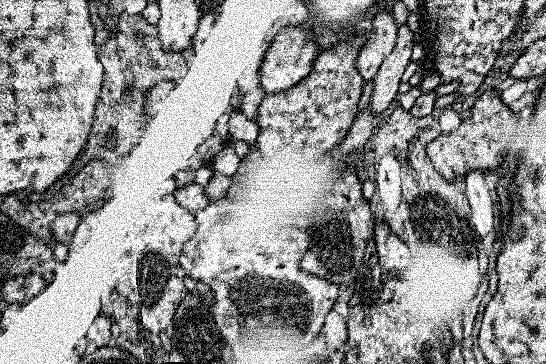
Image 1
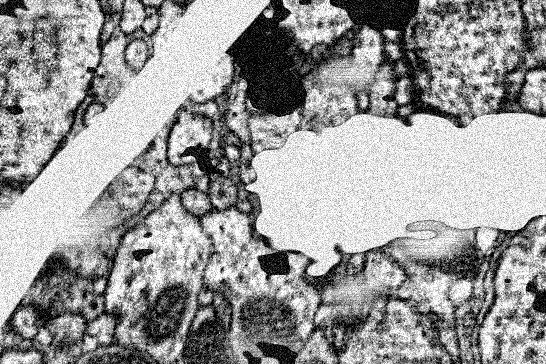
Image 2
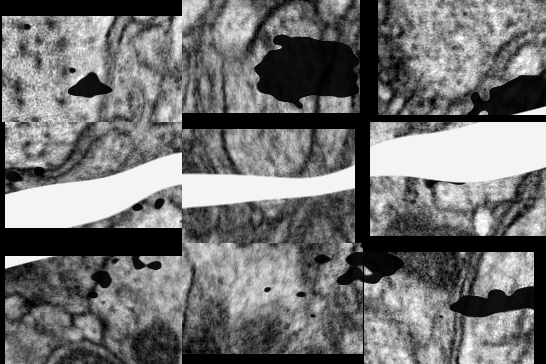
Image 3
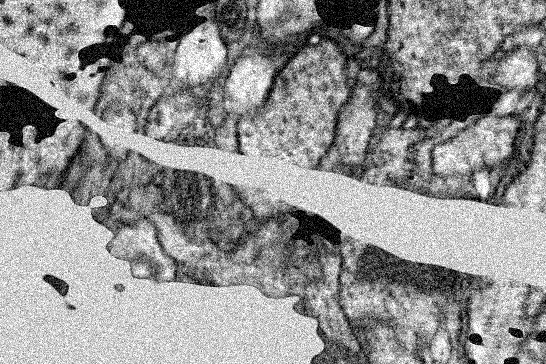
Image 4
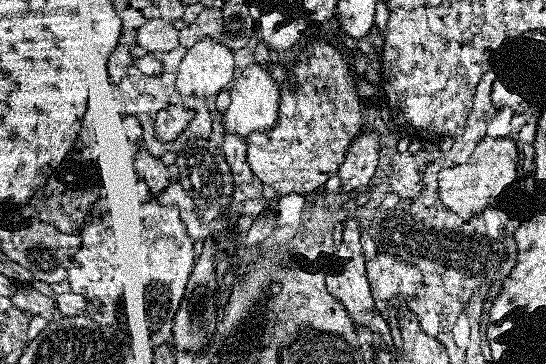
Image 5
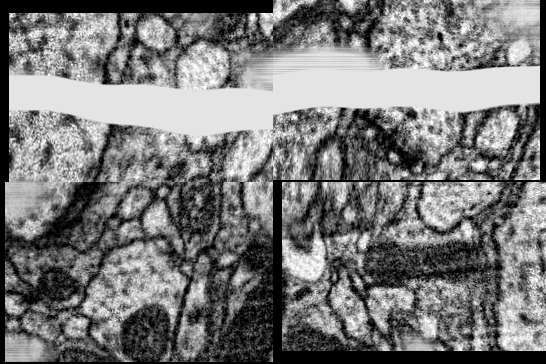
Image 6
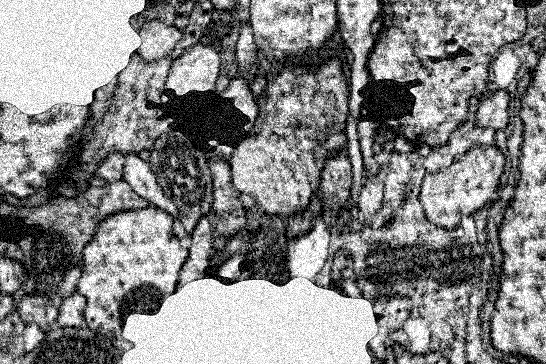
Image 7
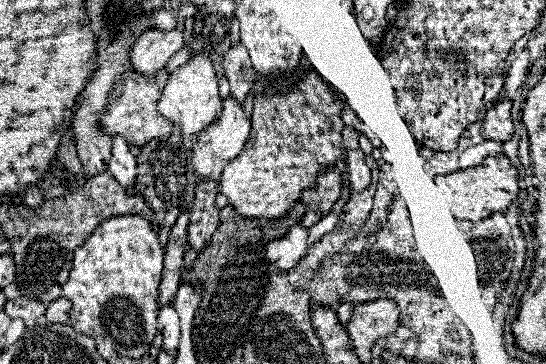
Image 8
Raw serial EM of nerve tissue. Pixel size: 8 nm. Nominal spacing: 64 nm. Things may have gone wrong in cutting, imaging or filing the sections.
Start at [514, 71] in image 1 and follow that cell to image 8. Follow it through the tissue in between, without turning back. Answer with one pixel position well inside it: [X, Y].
[497, 127]

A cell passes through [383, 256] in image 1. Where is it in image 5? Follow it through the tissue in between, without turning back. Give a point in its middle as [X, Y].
[389, 275]

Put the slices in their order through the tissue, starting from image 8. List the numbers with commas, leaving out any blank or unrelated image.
8, 7, 6, 5, 4, 3, 2, 1

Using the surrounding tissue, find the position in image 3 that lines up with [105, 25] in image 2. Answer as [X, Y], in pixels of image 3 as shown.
[116, 21]

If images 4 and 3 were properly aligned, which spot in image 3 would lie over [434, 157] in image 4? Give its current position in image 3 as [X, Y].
[436, 193]

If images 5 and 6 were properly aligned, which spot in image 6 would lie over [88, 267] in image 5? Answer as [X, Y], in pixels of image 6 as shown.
[102, 290]

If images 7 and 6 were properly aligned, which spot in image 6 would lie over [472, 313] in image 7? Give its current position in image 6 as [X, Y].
[483, 314]

